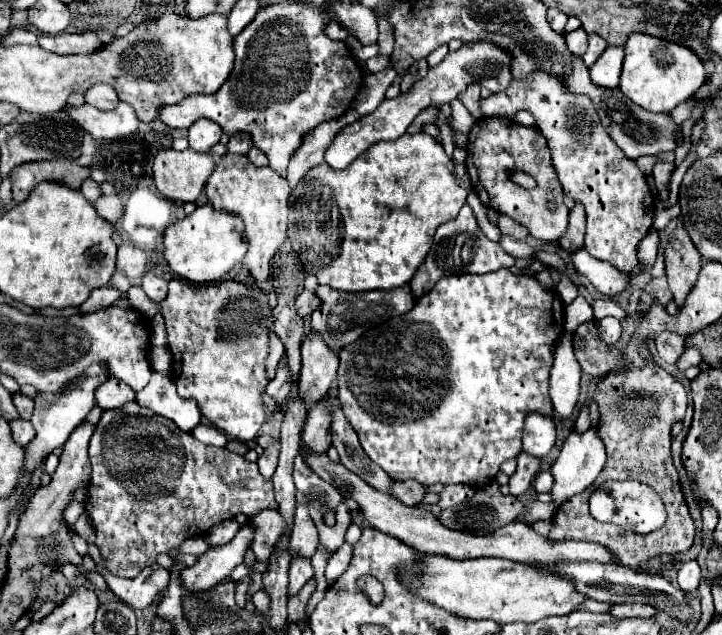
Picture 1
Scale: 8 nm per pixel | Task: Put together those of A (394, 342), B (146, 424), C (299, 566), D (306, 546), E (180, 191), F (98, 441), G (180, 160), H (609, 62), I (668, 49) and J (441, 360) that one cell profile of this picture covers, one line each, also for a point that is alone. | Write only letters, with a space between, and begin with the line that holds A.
A J
B F
C
D
E G
H
I

